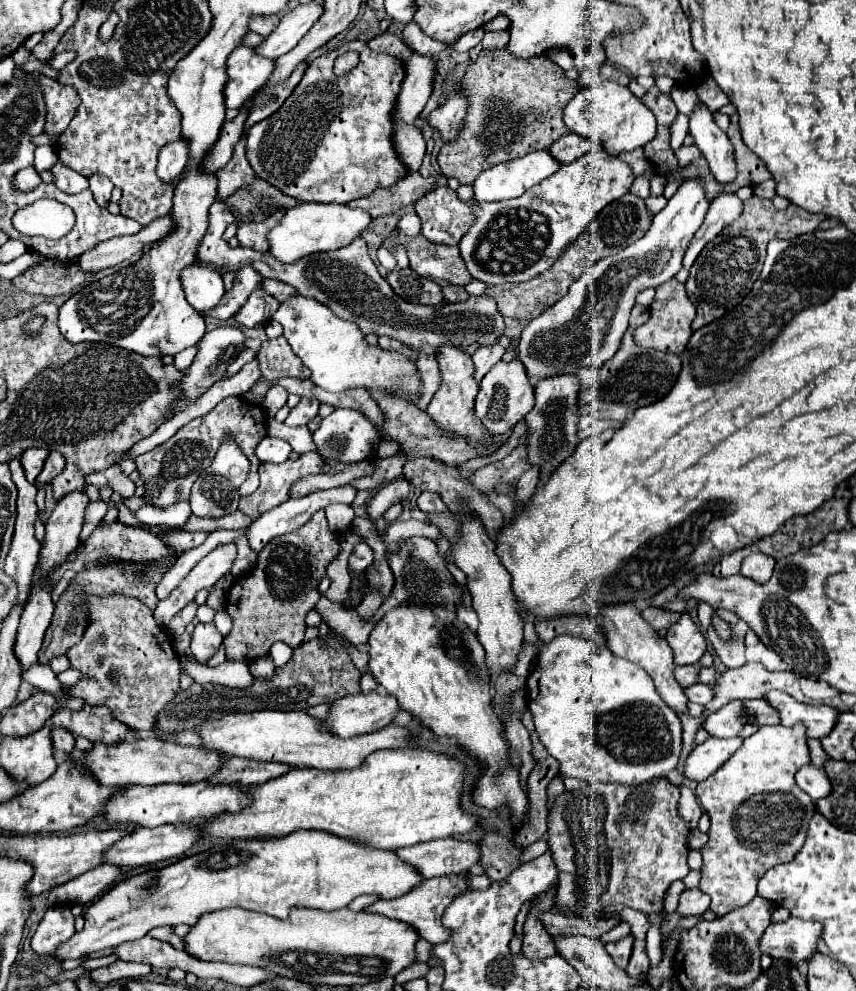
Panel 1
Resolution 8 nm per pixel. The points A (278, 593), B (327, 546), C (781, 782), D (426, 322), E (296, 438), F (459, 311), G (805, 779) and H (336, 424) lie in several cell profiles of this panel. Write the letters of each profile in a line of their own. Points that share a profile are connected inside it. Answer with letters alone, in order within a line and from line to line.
A B
C
D F
E
G
H

